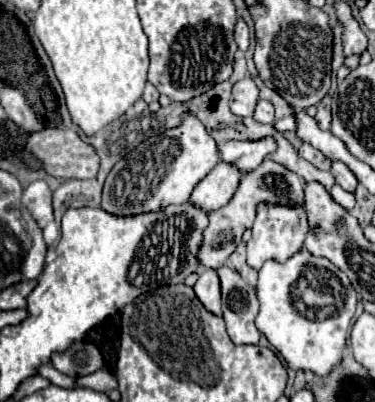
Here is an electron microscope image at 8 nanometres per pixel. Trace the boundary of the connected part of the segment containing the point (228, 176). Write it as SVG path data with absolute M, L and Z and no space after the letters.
M221 161L193 189L189 201L205 211L221 209L231 201L233 193L237 191L239 181L241 181L241 171L237 171L237 167L233 167L233 163Z

